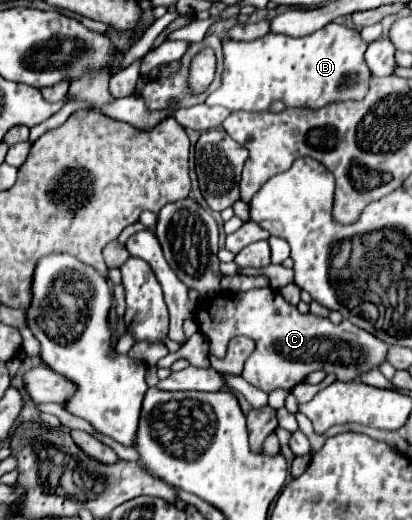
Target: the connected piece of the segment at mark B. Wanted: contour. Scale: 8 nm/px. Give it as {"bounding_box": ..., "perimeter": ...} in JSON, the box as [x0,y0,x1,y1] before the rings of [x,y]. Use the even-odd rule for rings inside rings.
{"bounding_box":[206,23,370,111],"perimeter":[[[328,23],[320,31],[298,39],[268,33],[250,42],[224,41],[222,83],[208,95],[206,105],[222,105],[230,111],[266,111],[272,101],[308,109],[348,99],[358,101],[366,95],[370,81],[364,45],[356,29],[338,23]]]}

